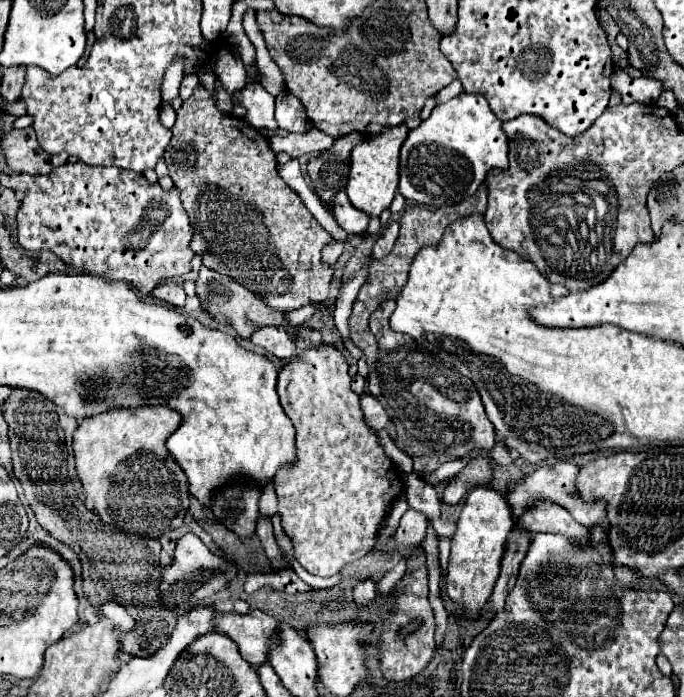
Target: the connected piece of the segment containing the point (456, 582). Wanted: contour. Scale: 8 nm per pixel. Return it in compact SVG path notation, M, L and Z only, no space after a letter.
M477 486L467 494L461 516L457 520L457 532L451 542L451 556L447 566L447 594L455 602L461 602L465 606L465 614L469 618L475 618L489 600L493 586L499 578L501 558L505 554L509 534L515 526L517 522L503 490L495 490L491 486Z

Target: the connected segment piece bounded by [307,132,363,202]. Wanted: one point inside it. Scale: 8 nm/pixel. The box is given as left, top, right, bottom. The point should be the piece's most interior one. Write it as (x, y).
(329, 172)

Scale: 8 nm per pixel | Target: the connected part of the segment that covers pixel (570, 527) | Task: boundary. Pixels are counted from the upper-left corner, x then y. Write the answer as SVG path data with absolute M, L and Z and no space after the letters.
M549 500L529 506L529 510L517 522L529 532L557 532L569 538L583 538L587 534L587 530L575 522L563 506Z

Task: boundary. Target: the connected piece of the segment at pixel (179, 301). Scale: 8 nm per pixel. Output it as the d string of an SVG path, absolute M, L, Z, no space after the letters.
M165 282L165 284L157 286L153 290L153 296L171 304L171 306L177 306L177 308L185 306L185 298L187 298L187 294L179 282Z

